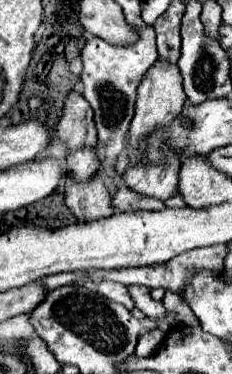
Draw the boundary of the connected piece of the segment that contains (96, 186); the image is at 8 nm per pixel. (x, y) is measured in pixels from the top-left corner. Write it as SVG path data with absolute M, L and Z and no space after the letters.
M95 173L91 181L71 181L71 177L67 177L63 195L67 207L79 221L95 221L113 215L111 195L103 183L101 173Z

